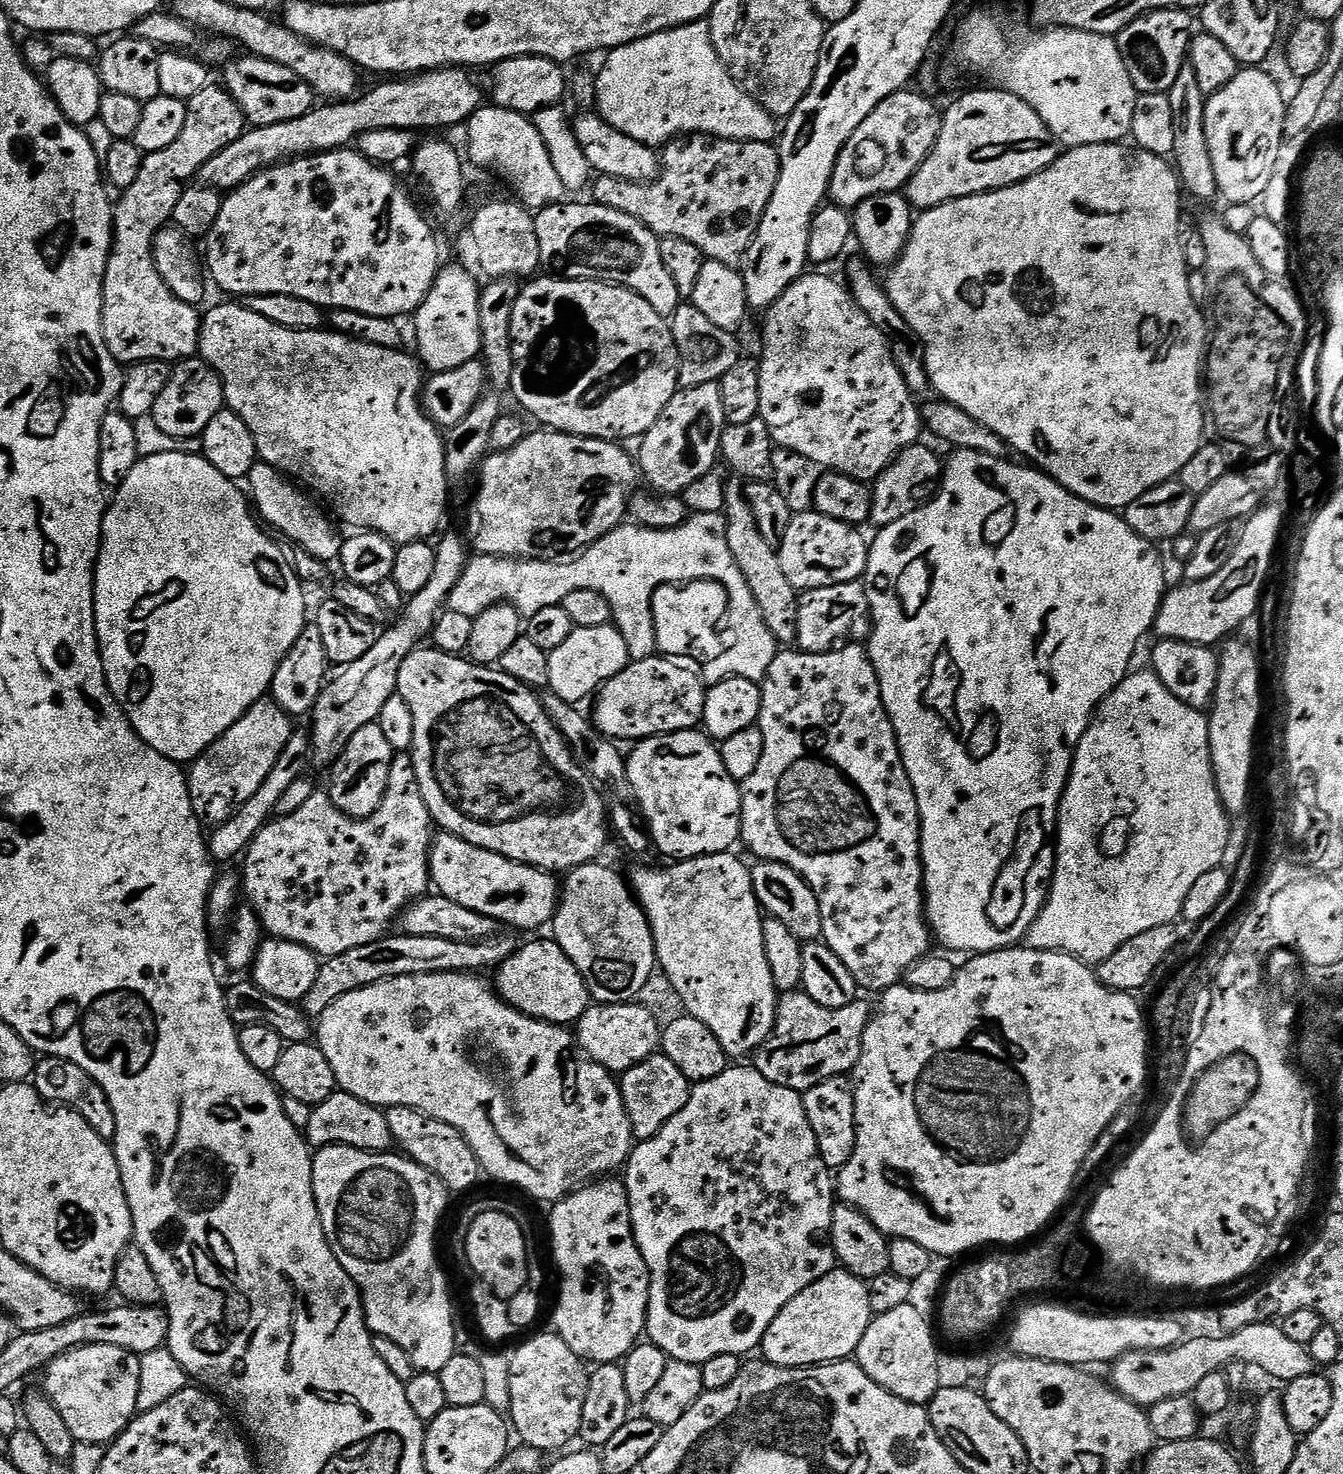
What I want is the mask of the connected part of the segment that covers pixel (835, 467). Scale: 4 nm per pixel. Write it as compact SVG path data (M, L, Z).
M805 274L799 276L791 286L782 294L782 298L775 300L772 305L763 313L764 316L764 360L759 361L760 381L762 382L762 398L760 399L760 416L770 426L773 445L789 448L814 462L821 469L840 472L843 476L852 476L861 482L875 481L876 477L900 455L902 450L906 450L911 444L917 443L922 436L922 408L918 403L917 397L908 388L906 378L896 361L896 355L892 353L892 344L862 314L858 302L854 302L851 292L843 283L831 280L828 276L811 276Z

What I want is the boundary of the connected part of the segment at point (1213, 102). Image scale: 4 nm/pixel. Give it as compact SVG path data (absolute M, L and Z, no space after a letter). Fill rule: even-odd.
M1244 66L1234 74L1234 78L1230 78L1230 82L1226 82L1226 86L1222 86L1222 90L1211 93L1206 99L1206 146L1210 146L1210 162L1214 162L1214 178L1218 178L1218 193L1221 197L1225 196L1232 204L1248 204L1251 200L1259 201L1270 180L1278 171L1279 150L1286 141L1284 134L1284 114L1286 107L1286 93L1276 85L1276 80L1265 69L1260 66Z

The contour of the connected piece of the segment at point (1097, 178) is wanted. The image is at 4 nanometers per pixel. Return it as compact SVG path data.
M1124 142L1068 148L1061 151L1059 158L1046 170L1042 170L1014 186L1006 186L993 192L983 192L966 198L958 198L946 202L942 206L923 209L915 217L912 232L908 236L908 245L904 247L904 252L899 260L891 265L889 272L892 273L889 274L888 280L886 276L888 297L892 304L898 310L898 314L902 314L902 318L906 318L906 322L910 322L914 334L918 334L918 338L922 338L924 367L928 370L928 378L934 392L936 388L935 395L949 400L954 406L958 406L962 410L966 410L966 414L970 414L970 418L978 418L978 422L982 422L982 426L990 426L990 430L994 430L994 434L998 434L1008 443L1008 447L1013 453L1021 452L1025 456L1021 456L1025 461L1031 462L1040 471L1054 477L1063 488L1070 490L1078 498L1096 504L1100 508L1113 510L1129 508L1135 500L1142 498L1142 494L1146 494L1146 490L1150 490L1159 484L1165 484L1168 480L1177 479L1182 466L1186 466L1186 462L1190 462L1192 455L1200 449L1200 445L1205 443L1206 440L1206 436L1204 436L1206 400L1202 395L1202 377L1206 372L1206 353L1210 343L1210 328L1206 323L1206 316L1202 308L1196 305L1190 296L1190 282L1188 281L1190 269L1184 257L1184 242L1182 231L1180 232L1180 196L1182 197L1180 178L1176 175L1175 167L1165 157L1155 156L1146 150L1129 146Z

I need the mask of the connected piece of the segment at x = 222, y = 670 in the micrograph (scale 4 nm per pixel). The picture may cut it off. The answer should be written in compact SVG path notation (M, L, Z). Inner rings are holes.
M171 452L145 456L130 470L130 474L120 487L115 489L113 498L107 505L100 539L100 557L96 563L96 581L94 582L94 618L96 619L96 637L100 643L100 657L104 673L108 679L114 698L128 716L136 733L151 748L158 750L166 758L181 766L191 765L209 746L216 741L254 702L269 695L272 679L290 646L298 642L303 634L310 608L304 601L305 585L296 576L287 551L280 549L258 523L250 500L237 481L226 478L202 454L194 452Z

